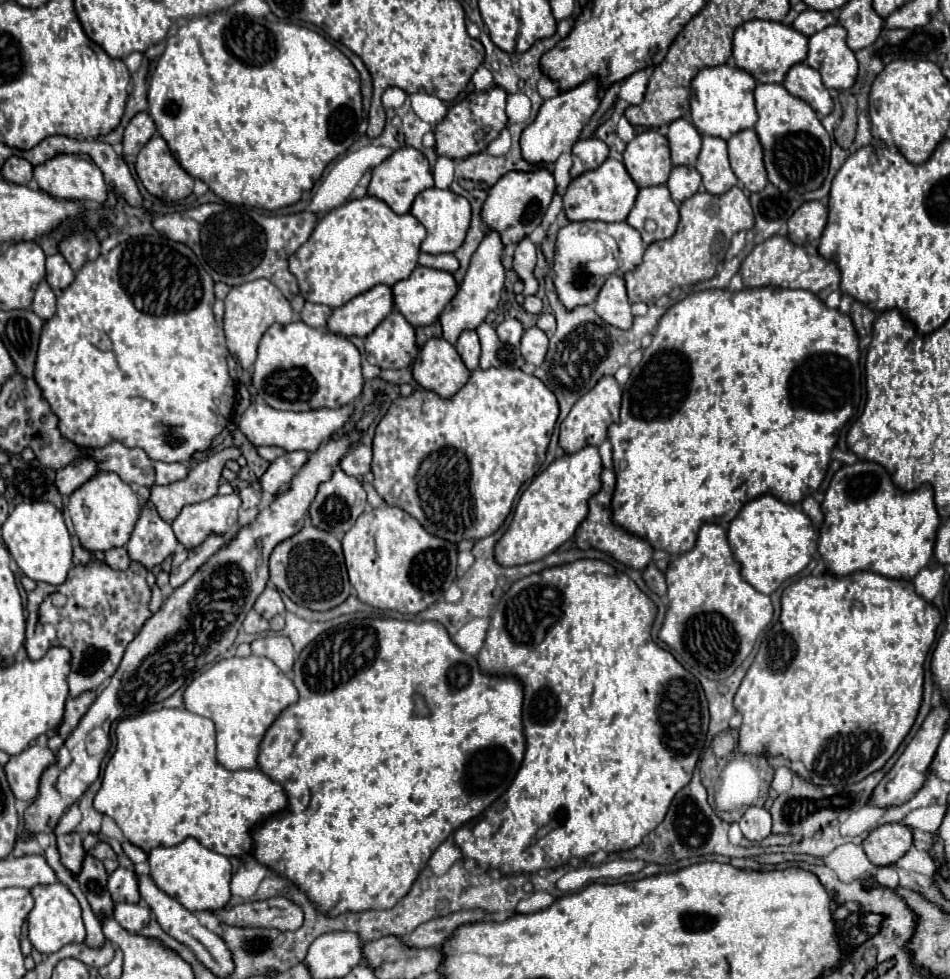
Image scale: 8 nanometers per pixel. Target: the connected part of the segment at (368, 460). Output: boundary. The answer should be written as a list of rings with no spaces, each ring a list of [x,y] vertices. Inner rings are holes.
[[[358,444],[356,448],[352,448],[340,462],[340,468],[350,474],[350,476],[364,476],[368,470],[370,470],[370,464],[372,464],[372,448],[366,446],[366,444]]]

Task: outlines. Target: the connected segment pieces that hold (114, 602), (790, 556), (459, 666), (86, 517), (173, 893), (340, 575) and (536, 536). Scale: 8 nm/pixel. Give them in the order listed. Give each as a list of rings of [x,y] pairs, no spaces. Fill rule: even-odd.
[[[92,560],[86,566],[74,566],[68,572],[68,580],[56,588],[66,596],[64,606],[54,606],[48,596],[38,610],[38,622],[32,632],[26,632],[26,652],[30,660],[38,660],[50,646],[66,646],[72,652],[72,672],[68,678],[70,696],[78,696],[86,690],[98,690],[108,680],[126,650],[126,646],[142,630],[144,622],[152,616],[148,610],[150,588],[146,584],[146,568],[132,562],[128,570],[110,570],[106,562]]]
[[[764,494],[750,500],[730,522],[728,538],[736,560],[742,564],[742,576],[762,594],[772,594],[784,580],[802,572],[816,552],[818,536],[810,518],[792,504]]]
[[[364,618],[352,620],[338,628],[332,628],[320,634],[314,642],[310,642],[298,656],[294,664],[294,686],[300,692],[296,704],[288,706],[278,720],[266,732],[258,764],[260,770],[270,776],[274,782],[282,784],[288,796],[286,812],[278,812],[272,818],[264,820],[254,828],[254,858],[272,870],[278,870],[282,876],[292,880],[308,898],[324,912],[326,916],[338,916],[344,912],[362,912],[362,910],[382,910],[392,908],[400,898],[404,898],[412,884],[416,882],[422,868],[428,864],[434,850],[446,842],[454,830],[472,818],[480,816],[498,796],[502,796],[514,776],[522,766],[522,758],[526,752],[526,738],[522,730],[522,700],[524,686],[514,676],[492,676],[480,670],[476,656],[460,650],[446,626],[440,622],[412,622],[412,620],[394,620],[394,618]],[[420,692],[428,704],[430,716],[416,718],[414,716],[414,694]]]
[[[98,472],[86,484],[82,484],[68,500],[68,514],[74,524],[74,532],[80,544],[90,552],[106,552],[116,546],[124,546],[130,540],[134,524],[140,516],[138,496],[130,484],[114,472]]]
[[[186,838],[182,844],[166,848],[154,848],[148,854],[150,864],[150,876],[154,884],[166,892],[170,898],[178,900],[186,910],[190,912],[202,912],[202,910],[222,910],[230,902],[230,878],[232,868],[230,860],[206,846],[202,846],[194,838]]]
[[[316,526],[302,528],[274,548],[270,556],[270,582],[292,602],[320,612],[340,606],[352,592],[340,540]]]
[[[588,444],[574,454],[556,458],[542,474],[538,474],[520,496],[512,524],[496,544],[498,564],[516,566],[536,562],[572,540],[588,514],[588,500],[602,488],[602,470],[604,466],[598,448]]]

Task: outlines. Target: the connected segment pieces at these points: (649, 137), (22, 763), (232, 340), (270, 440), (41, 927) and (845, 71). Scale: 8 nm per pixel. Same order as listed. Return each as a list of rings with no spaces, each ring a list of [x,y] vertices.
[[[656,130],[638,134],[632,142],[626,144],[624,166],[640,188],[664,184],[672,170],[668,140]]]
[[[38,744],[12,756],[10,762],[4,766],[4,770],[14,796],[24,802],[32,802],[34,798],[38,798],[40,776],[54,762],[56,754],[48,746],[38,746]]]
[[[254,280],[240,286],[234,286],[226,300],[226,314],[224,314],[224,334],[226,334],[226,346],[228,352],[236,358],[236,362],[244,370],[252,370],[252,364],[256,360],[256,346],[262,338],[262,334],[276,322],[288,324],[292,320],[292,306],[282,296],[282,292],[270,282],[270,280]]]
[[[256,400],[242,414],[238,426],[252,446],[282,446],[286,452],[294,452],[294,450],[314,452],[322,442],[326,442],[332,434],[344,428],[352,410],[354,406],[346,404],[336,410],[320,408],[320,410],[308,410],[308,412],[282,412],[266,406],[266,402],[262,400]]]
[[[54,882],[50,886],[34,886],[30,892],[36,904],[28,916],[28,938],[40,954],[54,954],[70,942],[84,942],[86,928],[82,926],[82,908],[78,906],[74,894],[62,886],[62,882]]]
[[[836,24],[828,26],[808,38],[806,64],[820,72],[826,88],[852,88],[858,72],[854,52],[846,46],[846,30]]]

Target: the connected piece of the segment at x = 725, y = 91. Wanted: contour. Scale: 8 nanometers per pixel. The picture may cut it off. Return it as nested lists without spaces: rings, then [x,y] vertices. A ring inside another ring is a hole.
[[[714,66],[704,68],[692,80],[692,100],[690,100],[690,122],[702,136],[716,136],[728,140],[730,136],[748,130],[756,124],[758,114],[754,108],[754,88],[756,80],[736,68],[736,66]]]

